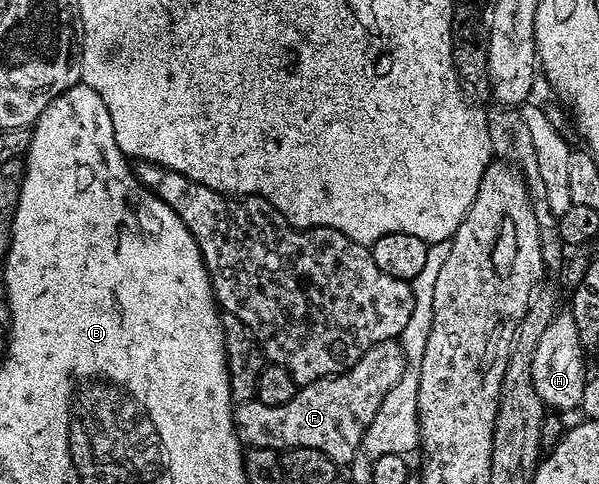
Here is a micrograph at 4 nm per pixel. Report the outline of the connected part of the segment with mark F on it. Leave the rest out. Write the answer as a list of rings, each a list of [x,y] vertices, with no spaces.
[[[398,340],[382,341],[369,347],[348,369],[302,386],[285,403],[266,405],[241,401],[234,406],[235,433],[244,446],[252,449],[316,449],[336,463],[355,460],[363,432],[373,423],[381,399],[403,374],[403,349]]]

